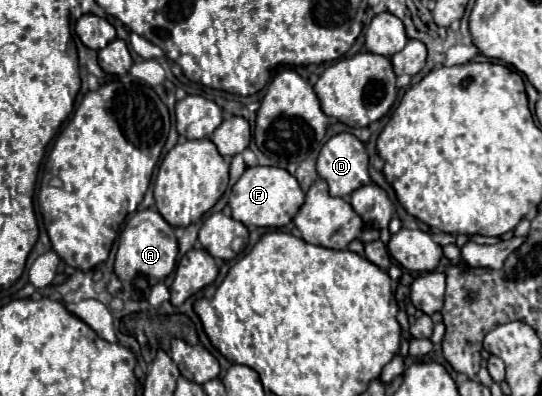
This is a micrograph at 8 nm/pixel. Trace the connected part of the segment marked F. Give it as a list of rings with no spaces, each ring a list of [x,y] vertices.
[[[253,166],[243,172],[237,184],[231,188],[229,206],[233,210],[233,218],[245,226],[259,226],[259,228],[283,228],[287,226],[293,216],[299,212],[305,194],[299,182],[283,168],[273,166]]]

